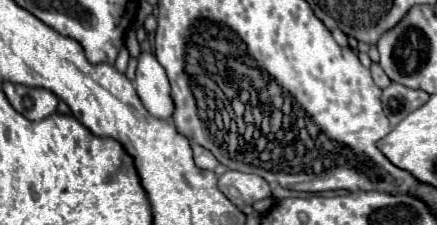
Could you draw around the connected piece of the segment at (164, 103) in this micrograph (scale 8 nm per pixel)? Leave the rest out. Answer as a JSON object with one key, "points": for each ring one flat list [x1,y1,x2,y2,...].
{"points":[[141,53,139,67,137,67,137,79,135,89,139,99,143,101,145,109,157,117,157,119,171,119,173,115,173,99,171,99,171,87,169,79,165,75,165,69,159,65,153,53]]}

